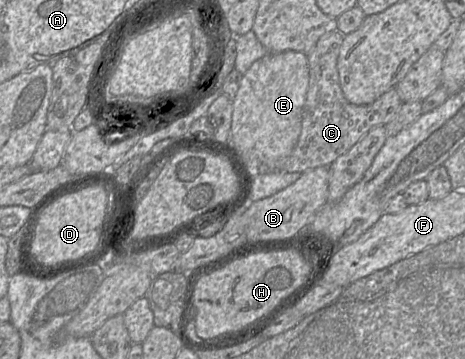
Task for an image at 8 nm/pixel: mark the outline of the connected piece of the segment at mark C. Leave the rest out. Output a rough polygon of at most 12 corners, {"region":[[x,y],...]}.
{"region":[[344,35],[308,53],[302,130],[276,171],[329,166],[403,101],[394,87],[347,101],[337,68]]}

